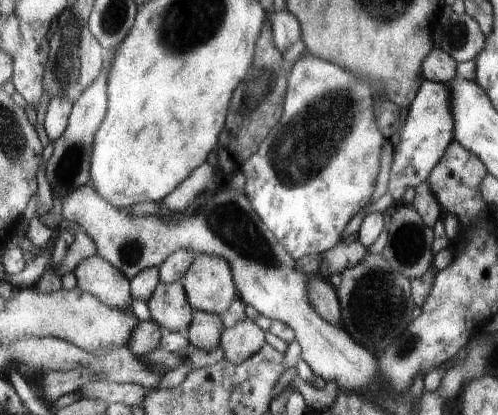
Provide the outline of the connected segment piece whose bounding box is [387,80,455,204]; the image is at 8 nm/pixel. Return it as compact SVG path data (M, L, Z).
M425 80L410 110L404 114L399 134L395 136L392 167L388 174L388 192L400 204L408 188L427 182L445 156L446 149L455 140L455 119L453 114L453 92L446 83Z

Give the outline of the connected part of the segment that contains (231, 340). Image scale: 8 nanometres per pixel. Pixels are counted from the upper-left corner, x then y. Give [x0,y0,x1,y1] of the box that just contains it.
[222,319,264,364]

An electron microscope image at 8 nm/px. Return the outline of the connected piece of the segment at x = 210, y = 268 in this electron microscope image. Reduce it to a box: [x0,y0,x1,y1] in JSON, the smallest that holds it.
[181,255,236,314]

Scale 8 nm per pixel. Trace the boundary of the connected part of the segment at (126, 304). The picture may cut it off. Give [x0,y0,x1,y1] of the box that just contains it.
[73,256,132,310]

